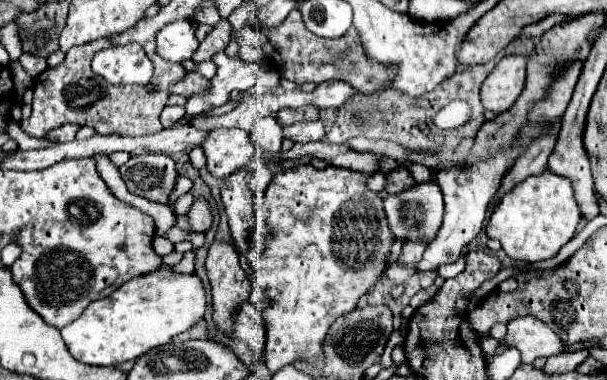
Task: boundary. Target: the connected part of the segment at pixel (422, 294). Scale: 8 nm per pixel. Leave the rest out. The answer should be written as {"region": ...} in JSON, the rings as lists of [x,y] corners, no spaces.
{"region":[[[432,285],[425,290],[419,291],[413,298],[411,298],[411,306],[417,310],[417,308],[421,308],[427,300],[433,300],[433,296],[437,294],[439,288],[436,285]]]}

